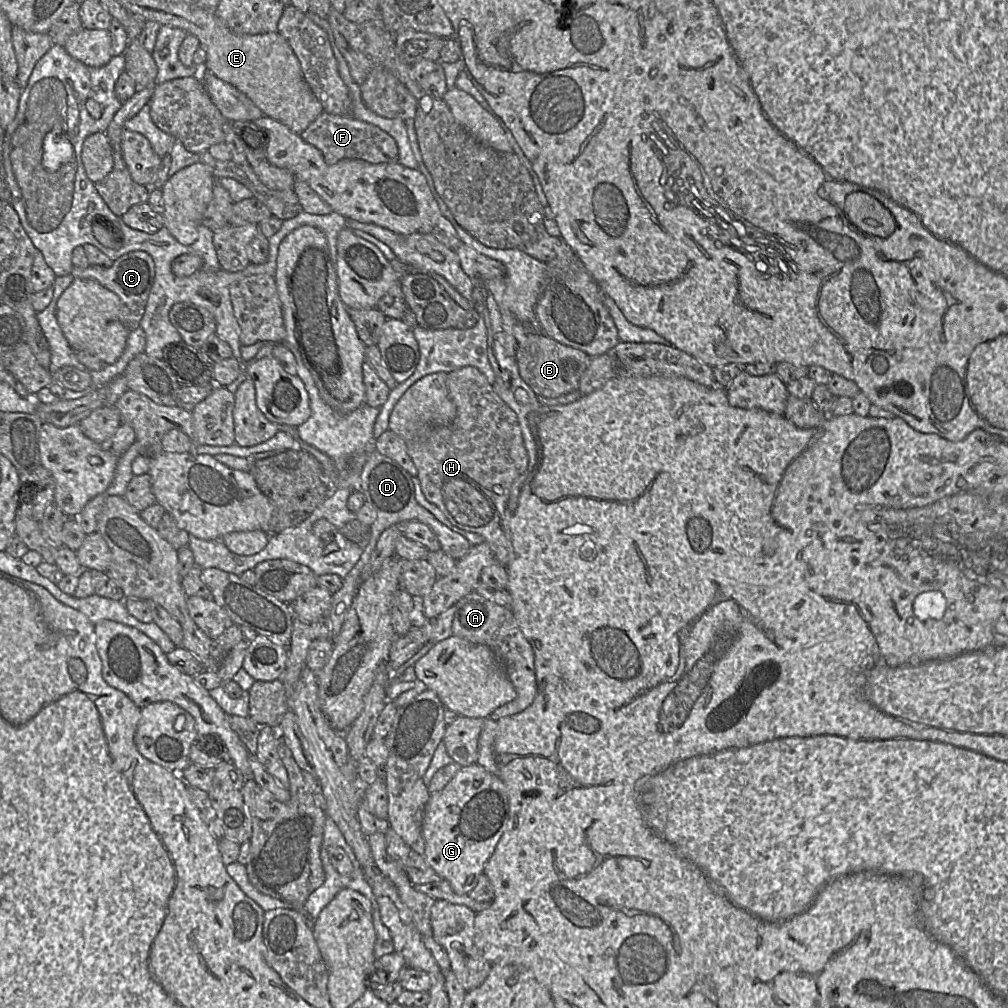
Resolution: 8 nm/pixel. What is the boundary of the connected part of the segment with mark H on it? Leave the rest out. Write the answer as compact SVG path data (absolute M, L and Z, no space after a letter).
M465 366L457 370L447 373L446 386L448 389L449 397L455 407L456 417L454 421L446 426L429 426L422 429L413 438L407 441L407 452L412 459L416 470L416 478L419 481L420 488L426 500L431 504L437 506L445 515L448 521L455 527L465 531L473 532L483 536L485 541L490 546L494 560L507 566L513 557L513 547L511 542L510 520L512 513L508 508L508 498L513 481L519 474L529 471L528 465L528 451L524 444L524 439L521 431L520 424L516 413L494 392L492 384L490 384L485 377L476 367Z

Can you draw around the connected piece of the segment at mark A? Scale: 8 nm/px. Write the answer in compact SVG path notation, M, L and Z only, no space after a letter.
M474 590L456 603L451 629L454 636L488 646L502 662L506 674L515 688L516 698L495 709L489 718L498 721L503 717L520 713L531 705L537 694L534 652L520 630L510 607L491 602Z

